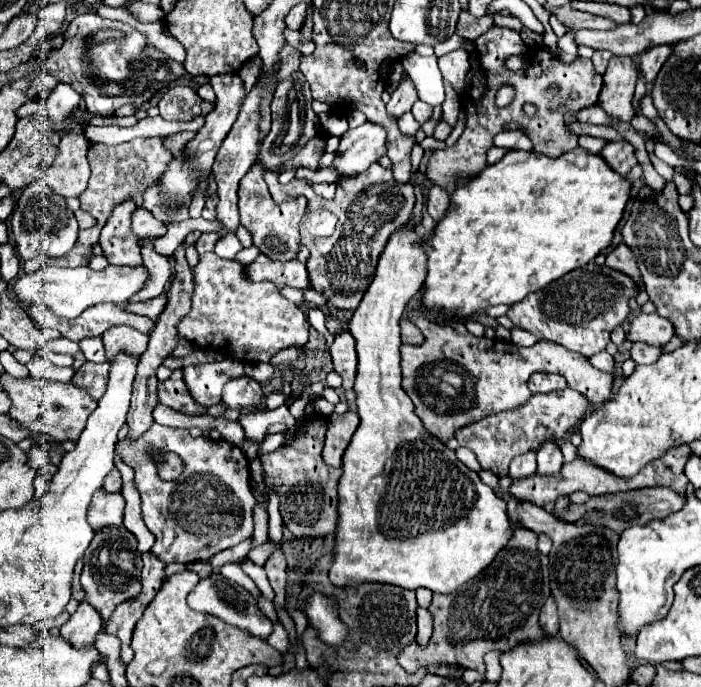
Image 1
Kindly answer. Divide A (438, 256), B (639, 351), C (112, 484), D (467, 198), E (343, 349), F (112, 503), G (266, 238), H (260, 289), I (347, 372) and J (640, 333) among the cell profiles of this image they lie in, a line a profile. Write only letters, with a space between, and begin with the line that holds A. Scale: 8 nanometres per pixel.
A D
B
C
E I
F
G
H
J

